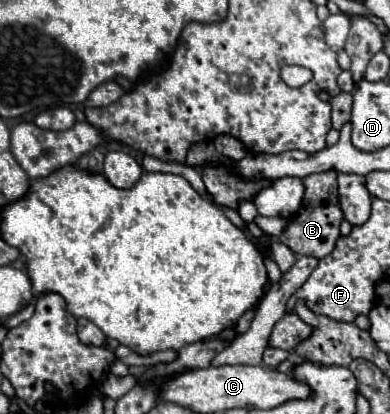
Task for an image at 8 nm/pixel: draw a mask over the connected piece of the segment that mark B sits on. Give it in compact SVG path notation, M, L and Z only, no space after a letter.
M334 169L312 173L304 179L306 185L306 197L302 201L302 207L296 211L294 217L290 217L290 225L280 235L280 241L288 245L298 255L314 255L318 259L332 253L336 245L336 237L340 237L340 223L344 219L344 213L338 203L338 173Z

